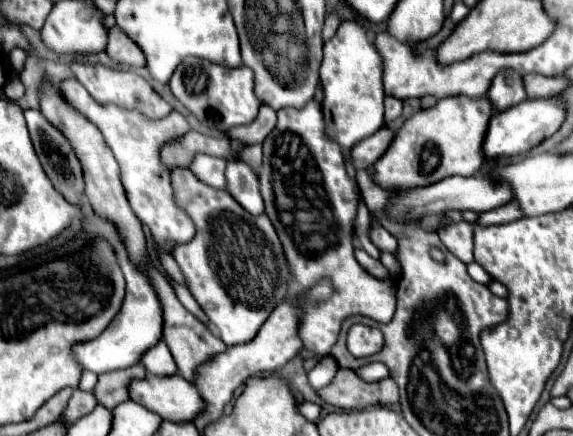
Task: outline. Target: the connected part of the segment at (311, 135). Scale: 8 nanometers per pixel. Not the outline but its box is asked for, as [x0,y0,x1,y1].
[260,98,396,356]

